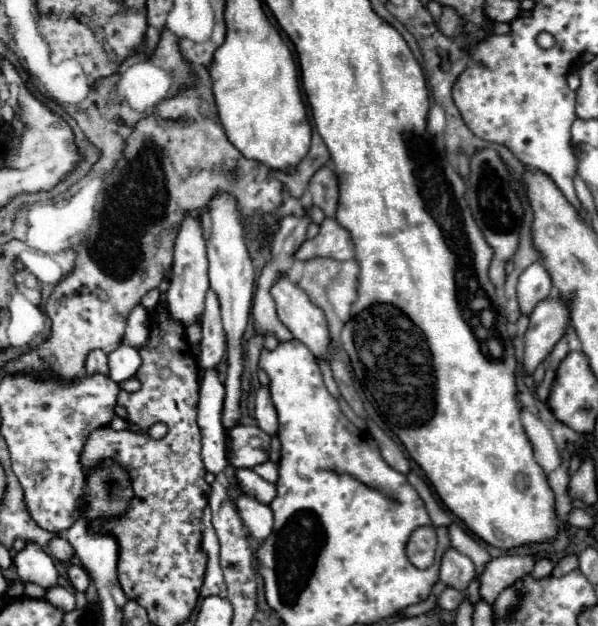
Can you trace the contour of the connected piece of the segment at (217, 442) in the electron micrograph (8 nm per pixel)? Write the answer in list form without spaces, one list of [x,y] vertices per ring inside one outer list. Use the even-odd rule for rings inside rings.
[[[214,368],[204,370],[200,382],[200,402],[198,402],[197,422],[202,430],[202,460],[208,472],[218,474],[228,468],[226,458],[226,430],[222,424],[222,408],[224,408],[226,390],[218,380],[218,372]]]

